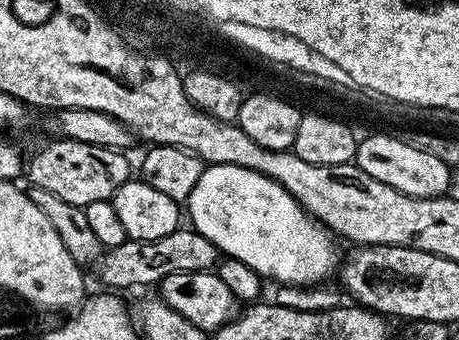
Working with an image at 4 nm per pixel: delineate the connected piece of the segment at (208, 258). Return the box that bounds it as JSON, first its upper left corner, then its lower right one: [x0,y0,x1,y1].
[94,228,222,292]

